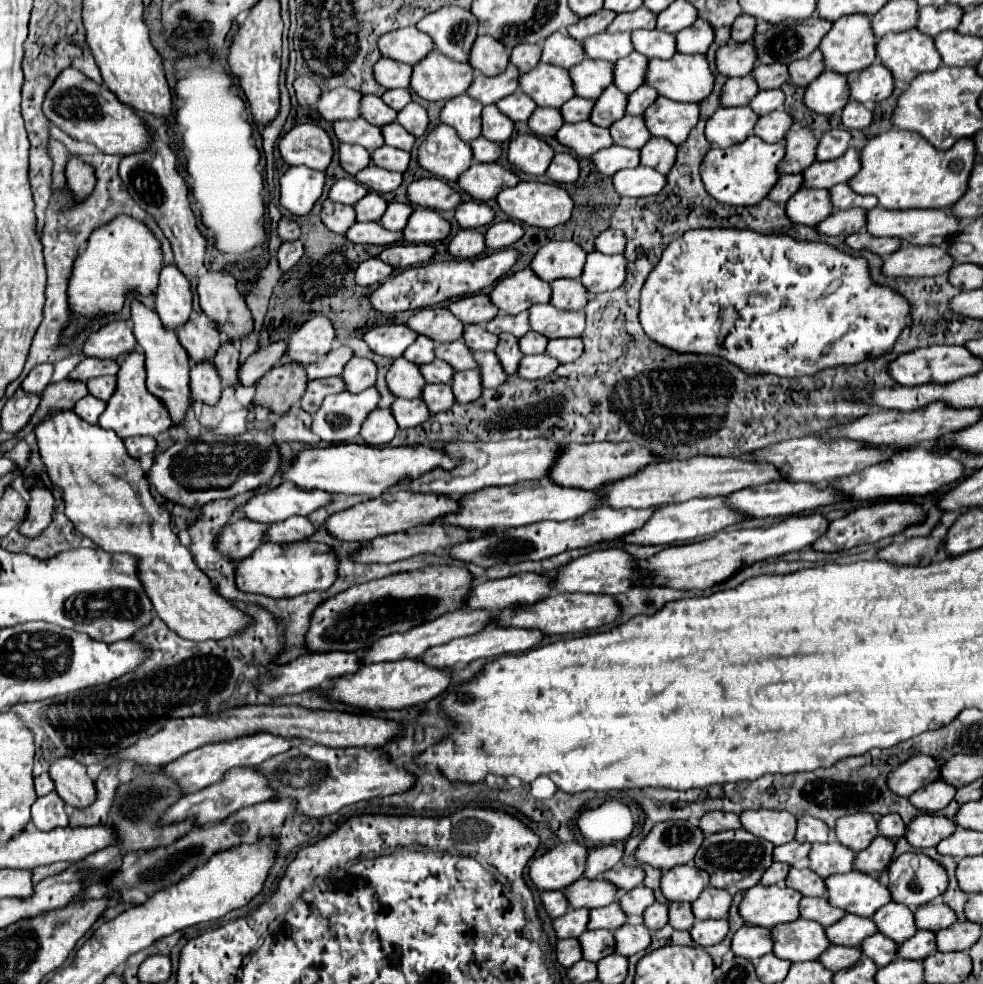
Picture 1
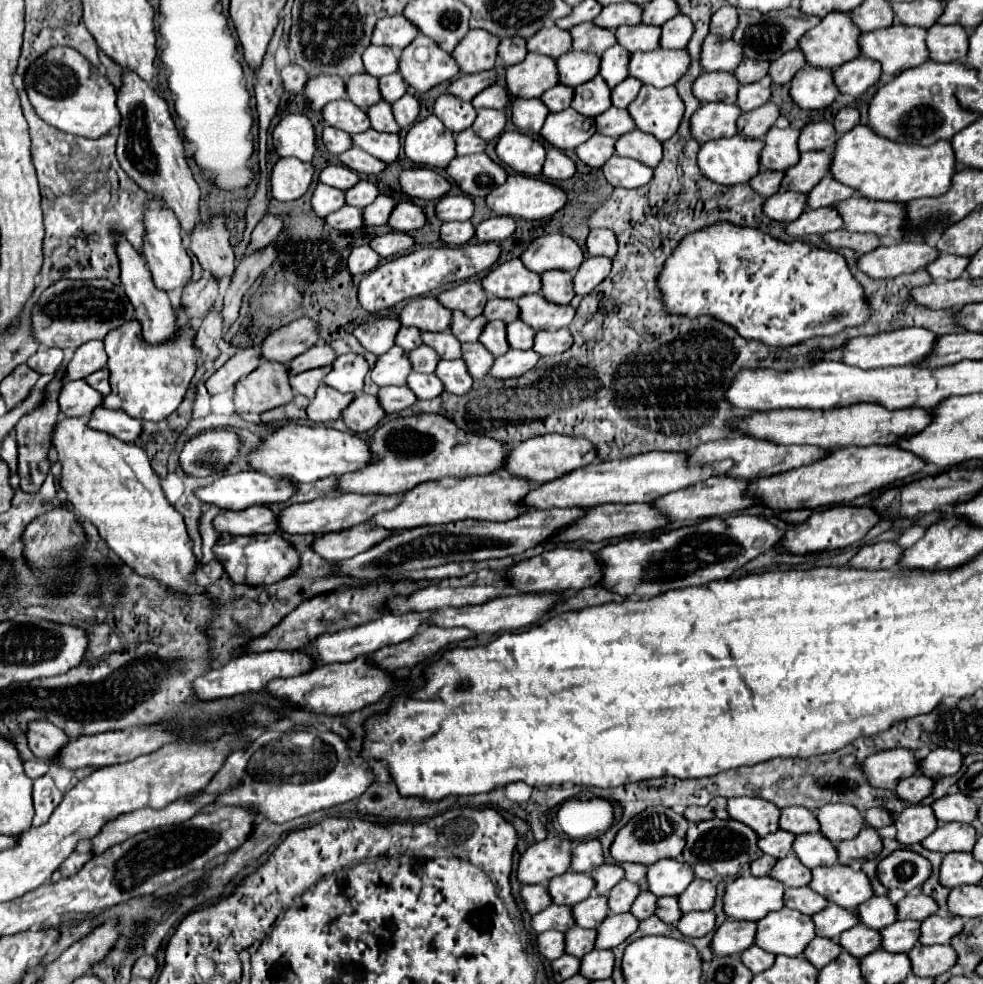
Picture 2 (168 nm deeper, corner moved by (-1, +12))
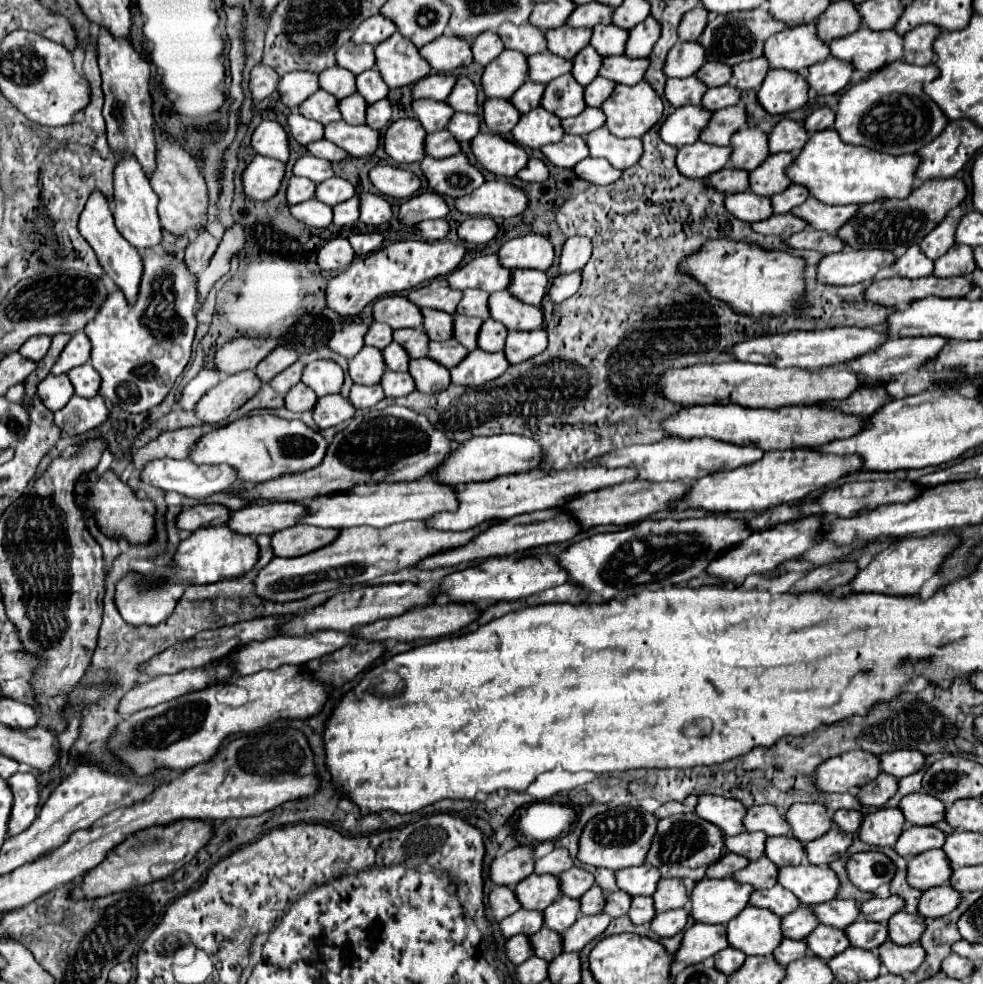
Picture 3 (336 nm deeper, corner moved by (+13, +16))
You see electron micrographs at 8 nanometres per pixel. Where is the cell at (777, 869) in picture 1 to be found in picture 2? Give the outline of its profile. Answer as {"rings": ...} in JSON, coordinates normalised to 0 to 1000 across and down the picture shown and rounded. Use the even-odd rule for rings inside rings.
{"rings":[[[773,870],[771,874],[767,874],[763,878],[763,886],[765,886],[765,890],[781,890],[781,886],[785,884],[787,878],[789,878],[789,874],[785,870]]]}

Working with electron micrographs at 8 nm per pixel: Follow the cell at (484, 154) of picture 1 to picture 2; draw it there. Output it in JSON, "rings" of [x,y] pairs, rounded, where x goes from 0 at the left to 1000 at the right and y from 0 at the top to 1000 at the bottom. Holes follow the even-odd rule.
{"rings":[[[480,130],[464,136],[464,157],[466,157],[466,159],[492,154],[492,150],[494,150],[494,144],[488,142],[488,140],[480,134]]]}

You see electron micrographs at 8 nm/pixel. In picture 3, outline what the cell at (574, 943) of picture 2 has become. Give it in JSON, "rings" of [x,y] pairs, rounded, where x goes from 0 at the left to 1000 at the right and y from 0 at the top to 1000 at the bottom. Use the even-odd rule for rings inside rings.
{"rings":[[[551,943],[543,951],[539,951],[543,972],[549,972],[551,976],[564,976],[568,970],[572,970],[572,951],[568,947],[560,947],[560,943]]]}

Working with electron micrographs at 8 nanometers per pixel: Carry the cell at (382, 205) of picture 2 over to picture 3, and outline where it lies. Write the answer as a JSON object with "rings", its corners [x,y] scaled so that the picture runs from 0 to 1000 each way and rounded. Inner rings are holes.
{"rings":[[[364,197],[344,209],[340,209],[340,228],[342,230],[352,230],[352,228],[360,228],[364,226]]]}

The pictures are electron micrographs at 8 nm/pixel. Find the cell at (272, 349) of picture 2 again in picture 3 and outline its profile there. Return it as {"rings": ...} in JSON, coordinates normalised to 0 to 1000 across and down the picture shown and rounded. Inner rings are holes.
{"rings":[[[246,341],[238,348],[228,350],[220,358],[218,374],[222,374],[222,378],[230,378],[230,380],[258,376],[281,352],[285,352],[285,346],[267,346],[267,343]]]}

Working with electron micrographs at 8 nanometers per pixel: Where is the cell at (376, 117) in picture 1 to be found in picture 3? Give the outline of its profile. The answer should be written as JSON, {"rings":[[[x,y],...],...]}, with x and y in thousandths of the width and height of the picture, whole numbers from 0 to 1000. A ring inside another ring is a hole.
{"rings":[[[338,67],[326,75],[326,89],[348,102],[362,96],[362,77],[346,67]]]}

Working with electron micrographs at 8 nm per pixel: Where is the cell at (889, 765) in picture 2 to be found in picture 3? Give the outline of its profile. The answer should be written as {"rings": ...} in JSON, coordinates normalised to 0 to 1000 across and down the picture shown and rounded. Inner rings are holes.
{"rings":[[[869,762],[836,774],[830,783],[830,799],[836,805],[871,805],[893,787],[893,768]]]}

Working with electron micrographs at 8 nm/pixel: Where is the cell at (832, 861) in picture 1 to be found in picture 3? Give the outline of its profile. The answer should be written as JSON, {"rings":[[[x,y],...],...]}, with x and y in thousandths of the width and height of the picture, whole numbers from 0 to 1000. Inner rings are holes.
{"rings":[[[785,850],[779,854],[779,866],[777,866],[787,878],[800,880],[800,878],[814,878],[820,874],[820,862],[814,854],[808,854],[808,850]]]}

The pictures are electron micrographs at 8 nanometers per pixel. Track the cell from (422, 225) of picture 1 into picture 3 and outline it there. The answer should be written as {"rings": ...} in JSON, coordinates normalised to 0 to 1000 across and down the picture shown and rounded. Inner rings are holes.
{"rings":[[[366,197],[366,224],[370,228],[391,228],[399,222],[399,209],[391,199],[383,197]]]}

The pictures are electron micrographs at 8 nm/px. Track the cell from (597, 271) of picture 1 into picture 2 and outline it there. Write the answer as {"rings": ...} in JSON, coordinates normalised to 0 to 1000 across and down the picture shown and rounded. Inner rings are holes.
{"rings":[[[596,262],[584,278],[584,297],[588,301],[600,299],[619,278],[623,272],[623,264],[619,262]]]}

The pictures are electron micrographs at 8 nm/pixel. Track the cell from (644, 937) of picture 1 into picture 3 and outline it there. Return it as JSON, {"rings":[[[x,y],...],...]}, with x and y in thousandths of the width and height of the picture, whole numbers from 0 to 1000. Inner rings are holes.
{"rings":[[[606,929],[606,931],[590,931],[584,941],[578,943],[578,947],[572,951],[574,967],[590,967],[598,957],[608,953],[621,939],[621,931]]]}

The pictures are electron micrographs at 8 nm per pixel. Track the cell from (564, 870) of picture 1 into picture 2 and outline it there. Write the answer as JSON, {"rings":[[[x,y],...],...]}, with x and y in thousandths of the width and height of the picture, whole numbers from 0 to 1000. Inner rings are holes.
{"rings":[[[557,850],[541,858],[529,872],[525,892],[529,898],[557,898],[564,890],[580,884],[580,854]]]}

